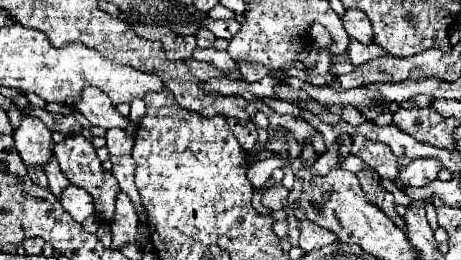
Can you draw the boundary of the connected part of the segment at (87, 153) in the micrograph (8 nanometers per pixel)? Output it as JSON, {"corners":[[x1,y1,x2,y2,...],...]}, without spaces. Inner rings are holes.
{"corners":[[68,135,64,141,54,145,54,155,60,163,62,173,68,177,68,181,72,185,78,185,82,189,86,189,92,197,94,197,94,207,96,207,96,219,102,225,110,225,112,217,114,217,114,205,116,205,116,195,118,195,118,181,114,179,114,175,110,171,104,171,100,165,100,159,96,157,96,147,86,141,82,135]]}

